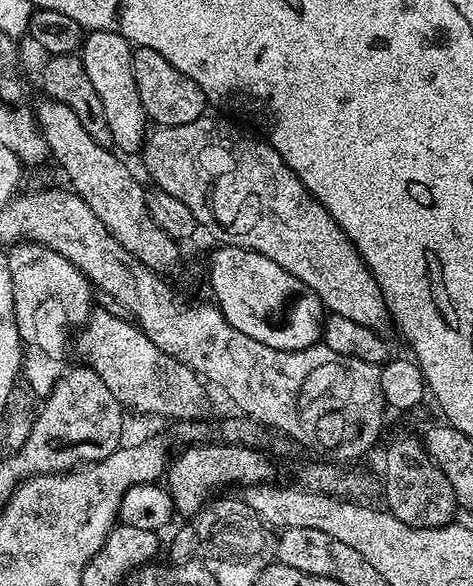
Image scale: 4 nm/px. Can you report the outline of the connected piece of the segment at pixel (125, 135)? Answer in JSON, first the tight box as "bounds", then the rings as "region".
{"bounds":[80,30,148,150],"region":[[[91,30],[80,47],[82,66],[85,74],[92,80],[93,87],[104,103],[106,124],[110,126],[113,144],[119,150],[137,150],[145,142],[148,133],[148,118],[140,103],[138,88],[135,85],[133,48],[117,30]]]}

